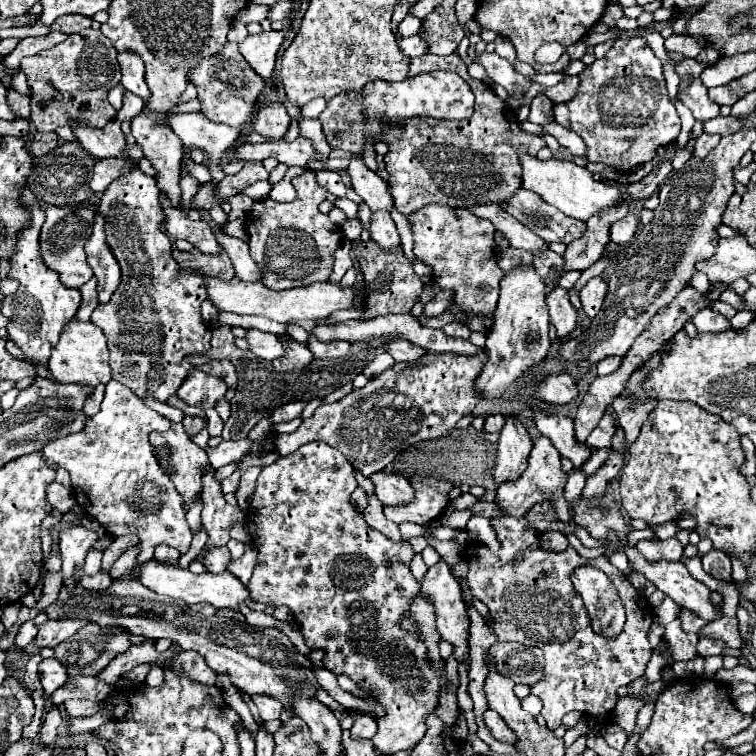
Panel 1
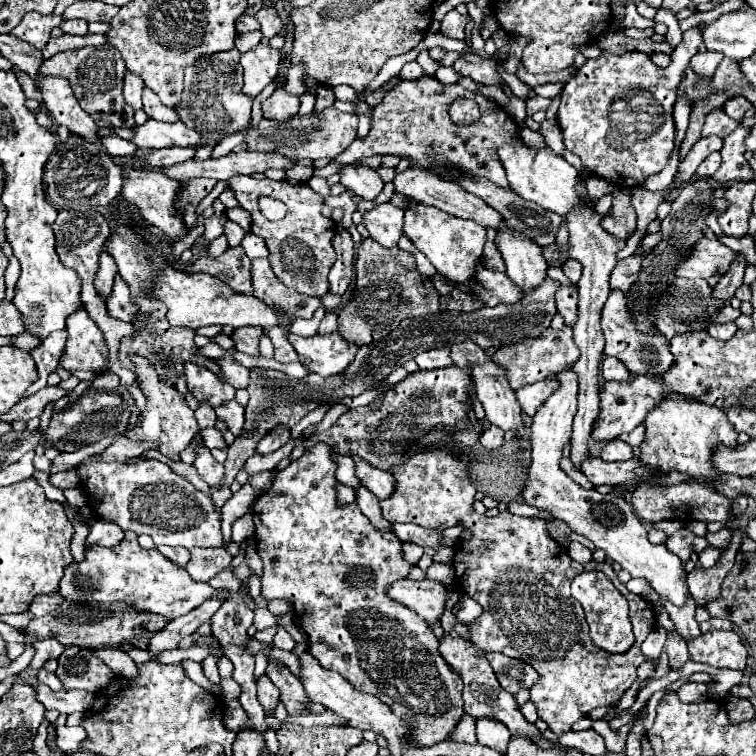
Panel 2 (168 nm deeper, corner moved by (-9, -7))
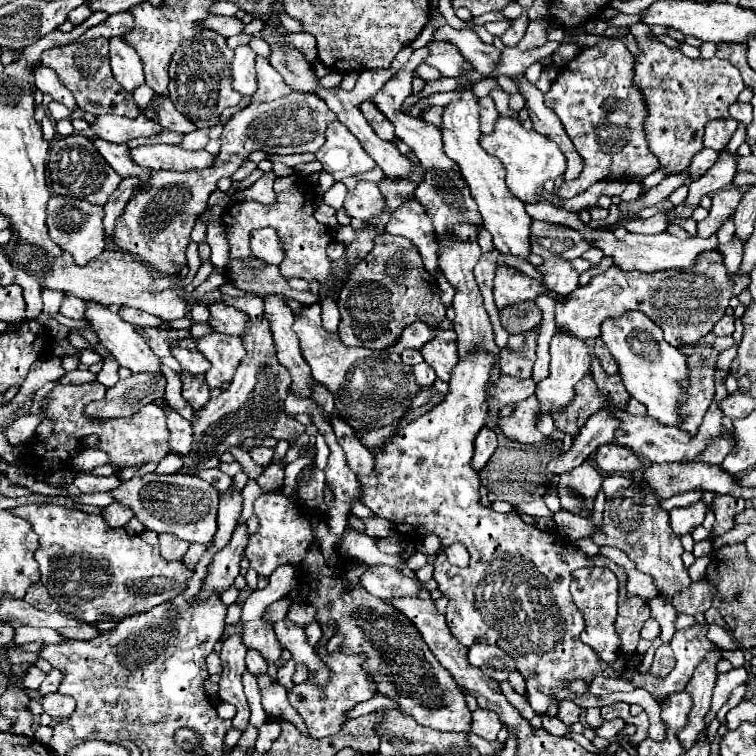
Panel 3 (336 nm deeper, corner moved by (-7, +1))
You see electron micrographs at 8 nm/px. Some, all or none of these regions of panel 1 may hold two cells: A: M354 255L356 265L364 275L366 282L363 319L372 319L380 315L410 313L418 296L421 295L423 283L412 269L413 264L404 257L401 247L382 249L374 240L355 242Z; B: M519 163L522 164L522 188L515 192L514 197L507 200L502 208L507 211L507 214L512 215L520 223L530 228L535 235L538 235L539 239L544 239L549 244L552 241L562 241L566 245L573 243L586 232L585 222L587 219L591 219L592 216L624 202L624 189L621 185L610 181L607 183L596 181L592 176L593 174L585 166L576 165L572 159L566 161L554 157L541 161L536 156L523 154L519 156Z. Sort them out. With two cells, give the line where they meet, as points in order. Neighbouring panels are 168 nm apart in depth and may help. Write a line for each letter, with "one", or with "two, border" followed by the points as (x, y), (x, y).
A: one
B: two, border (522, 188), (532, 190), (564, 214), (584, 222)

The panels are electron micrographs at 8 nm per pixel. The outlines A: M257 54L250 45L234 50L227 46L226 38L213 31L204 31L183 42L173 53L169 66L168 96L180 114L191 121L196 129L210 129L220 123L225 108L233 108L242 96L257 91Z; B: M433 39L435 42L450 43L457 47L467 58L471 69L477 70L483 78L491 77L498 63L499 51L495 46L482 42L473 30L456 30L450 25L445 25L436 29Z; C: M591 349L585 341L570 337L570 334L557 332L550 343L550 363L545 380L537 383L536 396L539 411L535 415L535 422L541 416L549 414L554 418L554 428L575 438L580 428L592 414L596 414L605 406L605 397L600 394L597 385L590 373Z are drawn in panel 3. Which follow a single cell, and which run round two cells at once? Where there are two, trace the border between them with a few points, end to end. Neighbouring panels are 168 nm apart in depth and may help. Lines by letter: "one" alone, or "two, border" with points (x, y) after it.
A: two, border (234, 51), (230, 62), (231, 86), (242, 95)
B: one
C: two, border (590, 373), (587, 373), (575, 385), (575, 396), (571, 403), (552, 417)

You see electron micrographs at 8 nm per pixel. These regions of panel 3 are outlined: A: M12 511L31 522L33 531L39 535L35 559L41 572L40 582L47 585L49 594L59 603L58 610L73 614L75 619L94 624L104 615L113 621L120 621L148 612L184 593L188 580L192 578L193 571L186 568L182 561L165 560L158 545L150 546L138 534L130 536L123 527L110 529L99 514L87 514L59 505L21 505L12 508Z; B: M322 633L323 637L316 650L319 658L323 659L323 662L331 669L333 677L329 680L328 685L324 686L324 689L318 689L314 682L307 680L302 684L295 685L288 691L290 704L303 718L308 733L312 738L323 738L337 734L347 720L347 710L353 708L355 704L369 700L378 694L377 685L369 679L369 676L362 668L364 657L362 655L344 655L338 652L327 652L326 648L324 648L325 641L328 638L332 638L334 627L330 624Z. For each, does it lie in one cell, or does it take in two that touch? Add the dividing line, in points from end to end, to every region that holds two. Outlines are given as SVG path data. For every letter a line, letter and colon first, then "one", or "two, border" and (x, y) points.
A: one
B: one

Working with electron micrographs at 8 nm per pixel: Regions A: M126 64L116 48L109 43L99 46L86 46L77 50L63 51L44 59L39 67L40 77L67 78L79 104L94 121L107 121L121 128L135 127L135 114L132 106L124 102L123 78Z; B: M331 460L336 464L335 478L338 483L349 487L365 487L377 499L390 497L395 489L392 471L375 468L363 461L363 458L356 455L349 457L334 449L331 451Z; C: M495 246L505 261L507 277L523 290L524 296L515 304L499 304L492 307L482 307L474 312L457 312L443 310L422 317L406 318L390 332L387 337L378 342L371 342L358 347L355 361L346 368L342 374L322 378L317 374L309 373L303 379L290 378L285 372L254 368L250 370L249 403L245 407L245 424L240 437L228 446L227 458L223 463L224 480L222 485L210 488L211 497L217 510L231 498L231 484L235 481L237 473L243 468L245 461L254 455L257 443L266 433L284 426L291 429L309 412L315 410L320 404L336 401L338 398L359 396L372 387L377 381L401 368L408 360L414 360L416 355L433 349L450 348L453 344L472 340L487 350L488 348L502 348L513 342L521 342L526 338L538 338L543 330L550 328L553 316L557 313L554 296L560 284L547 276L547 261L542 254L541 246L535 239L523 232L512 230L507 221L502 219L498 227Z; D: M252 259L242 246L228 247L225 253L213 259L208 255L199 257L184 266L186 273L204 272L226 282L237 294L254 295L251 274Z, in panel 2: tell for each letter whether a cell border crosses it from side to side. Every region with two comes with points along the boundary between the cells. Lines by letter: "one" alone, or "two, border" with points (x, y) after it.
A: one
B: two, border (352, 457), (355, 478), (362, 486)
C: two, border (547, 276), (531, 292), (524, 293)
D: one

